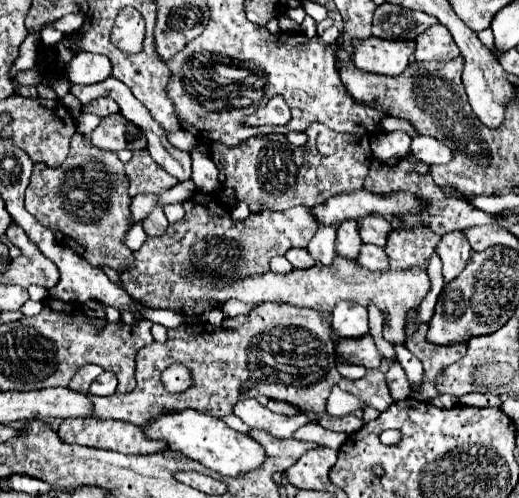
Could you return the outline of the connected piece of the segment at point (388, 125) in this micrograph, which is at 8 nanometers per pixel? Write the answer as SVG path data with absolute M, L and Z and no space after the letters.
M386 116L386 118L380 122L380 126L382 126L382 132L402 130L402 132L406 132L410 138L416 138L416 136L420 136L420 134L418 134L418 130L414 130L414 126L410 126L410 122L406 122L406 120L400 120L400 118L390 118L390 116Z

